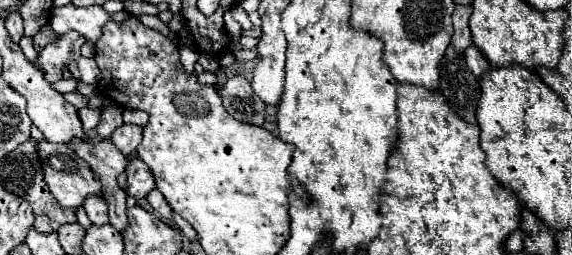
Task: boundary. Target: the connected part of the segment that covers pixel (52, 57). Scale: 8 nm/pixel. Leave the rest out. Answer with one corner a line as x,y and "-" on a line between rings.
68,31
64,35
60,35
58,43
46,45
46,49
42,49
38,53
38,63
44,71
46,81
58,81
62,79
62,67
68,65
72,59
80,59
80,47
86,43
86,39
76,33
76,31

